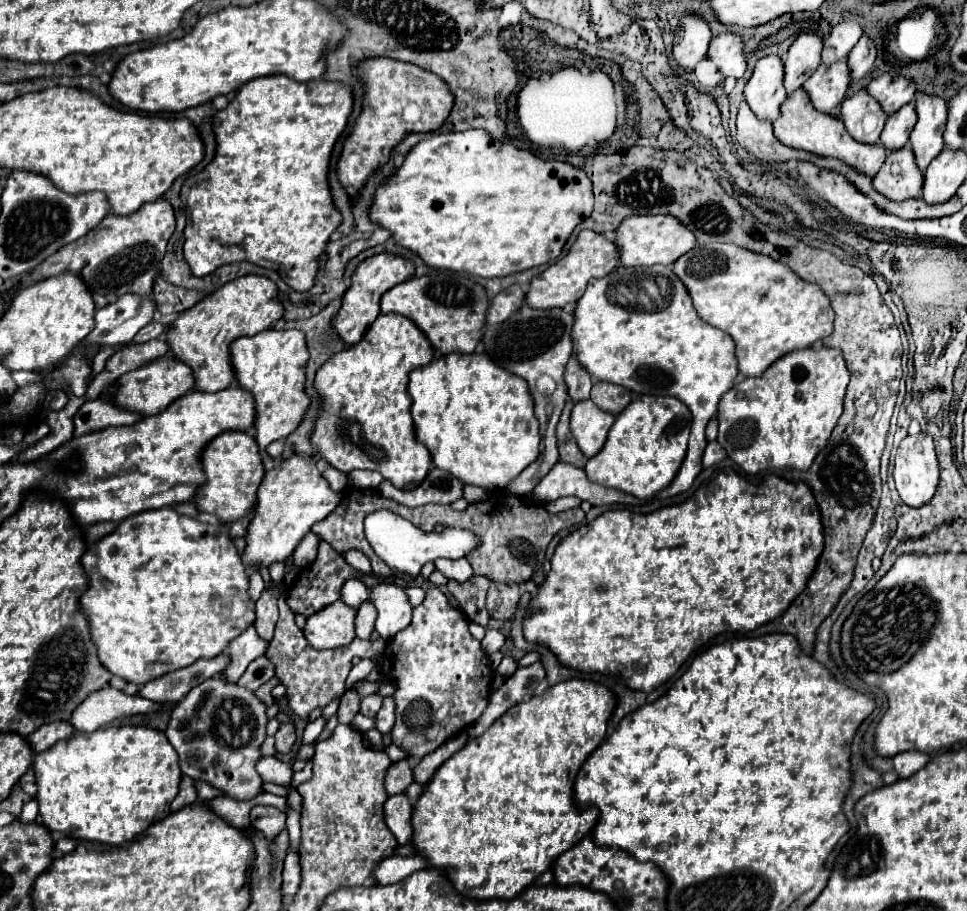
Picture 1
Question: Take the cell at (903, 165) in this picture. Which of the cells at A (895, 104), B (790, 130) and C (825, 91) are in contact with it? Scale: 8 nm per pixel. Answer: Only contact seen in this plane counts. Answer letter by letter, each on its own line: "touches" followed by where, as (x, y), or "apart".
A: apart
B: touches (881, 166)
C: apart

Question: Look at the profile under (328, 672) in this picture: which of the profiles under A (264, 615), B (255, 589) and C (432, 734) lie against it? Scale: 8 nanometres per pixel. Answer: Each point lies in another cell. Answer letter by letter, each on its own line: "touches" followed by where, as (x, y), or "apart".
A: touches (278, 615)
B: apart
C: touches (383, 650)

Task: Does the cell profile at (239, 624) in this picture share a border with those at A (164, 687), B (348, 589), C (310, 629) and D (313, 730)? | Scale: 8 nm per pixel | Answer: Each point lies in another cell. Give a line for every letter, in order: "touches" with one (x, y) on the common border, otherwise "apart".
A: touches (182, 667)
B: apart
C: apart
D: apart

